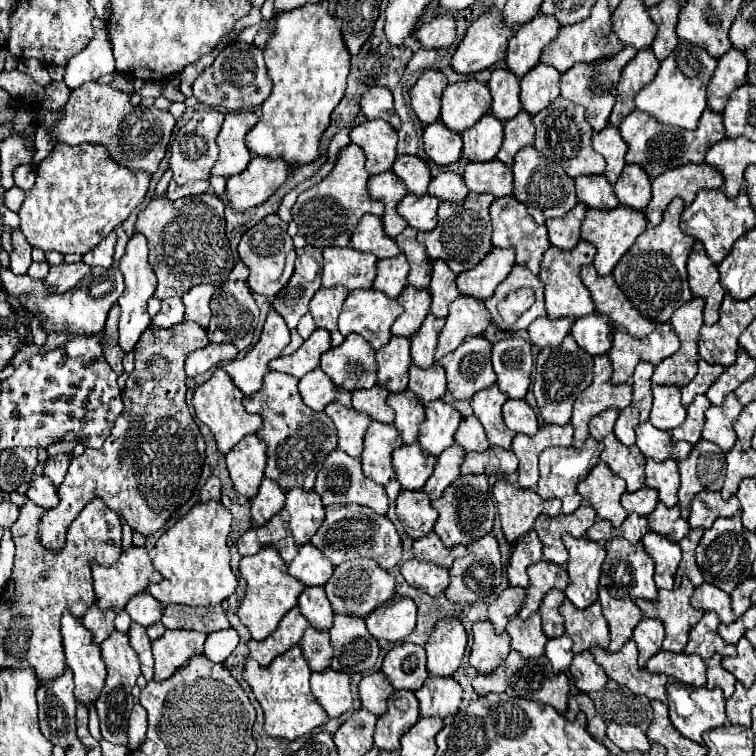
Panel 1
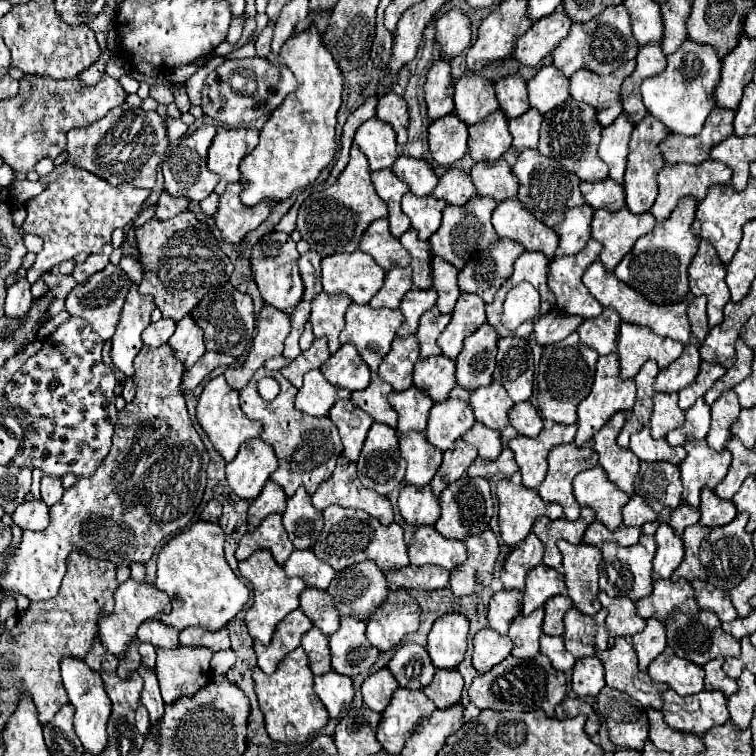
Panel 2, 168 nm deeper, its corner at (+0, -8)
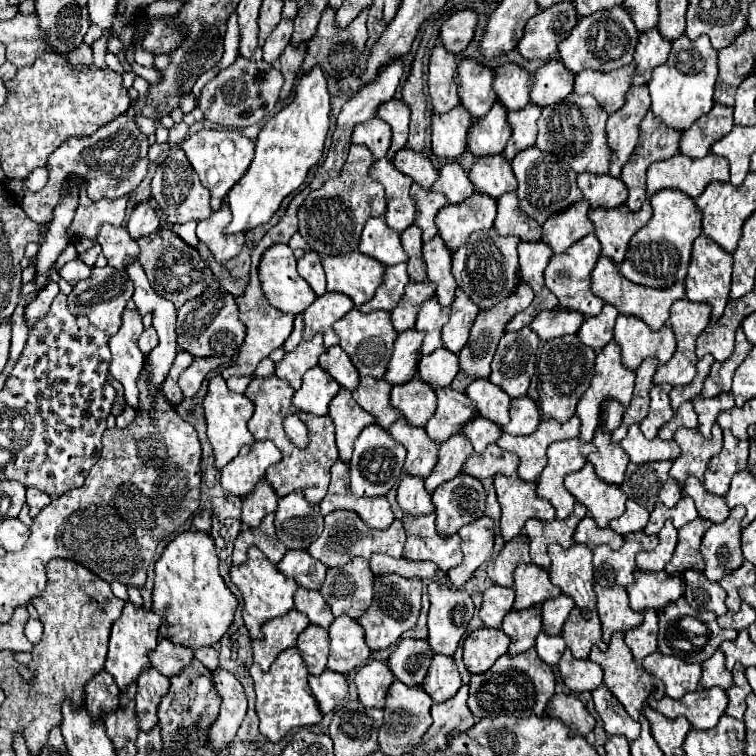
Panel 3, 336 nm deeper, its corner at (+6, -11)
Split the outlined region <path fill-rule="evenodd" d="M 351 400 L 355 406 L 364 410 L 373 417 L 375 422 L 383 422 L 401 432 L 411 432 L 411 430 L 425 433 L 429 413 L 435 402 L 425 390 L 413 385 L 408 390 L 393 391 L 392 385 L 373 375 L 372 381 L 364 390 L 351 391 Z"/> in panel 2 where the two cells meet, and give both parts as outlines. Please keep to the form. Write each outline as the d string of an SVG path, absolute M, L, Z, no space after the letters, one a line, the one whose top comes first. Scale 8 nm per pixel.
M374 374L367 388L351 391L351 400L355 406L370 414L375 422L383 422L397 429L398 414L388 402L391 392L393 392L392 385L380 380Z
M413 385L408 390L393 391L388 402L398 414L397 431L425 433L430 410L435 404L425 390Z

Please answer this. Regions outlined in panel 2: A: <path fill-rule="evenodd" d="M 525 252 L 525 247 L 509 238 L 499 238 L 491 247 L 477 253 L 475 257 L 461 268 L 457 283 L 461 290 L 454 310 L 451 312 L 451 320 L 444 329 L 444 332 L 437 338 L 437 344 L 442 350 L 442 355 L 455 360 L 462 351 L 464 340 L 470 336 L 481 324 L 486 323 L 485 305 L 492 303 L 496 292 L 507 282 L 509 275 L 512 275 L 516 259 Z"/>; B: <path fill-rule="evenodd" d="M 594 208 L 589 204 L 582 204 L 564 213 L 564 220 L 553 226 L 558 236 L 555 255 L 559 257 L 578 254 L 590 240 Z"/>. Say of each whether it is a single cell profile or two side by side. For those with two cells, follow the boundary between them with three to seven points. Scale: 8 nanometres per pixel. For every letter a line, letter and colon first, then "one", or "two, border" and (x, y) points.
A: two, border (461, 292), (473, 292), (485, 304)
B: one

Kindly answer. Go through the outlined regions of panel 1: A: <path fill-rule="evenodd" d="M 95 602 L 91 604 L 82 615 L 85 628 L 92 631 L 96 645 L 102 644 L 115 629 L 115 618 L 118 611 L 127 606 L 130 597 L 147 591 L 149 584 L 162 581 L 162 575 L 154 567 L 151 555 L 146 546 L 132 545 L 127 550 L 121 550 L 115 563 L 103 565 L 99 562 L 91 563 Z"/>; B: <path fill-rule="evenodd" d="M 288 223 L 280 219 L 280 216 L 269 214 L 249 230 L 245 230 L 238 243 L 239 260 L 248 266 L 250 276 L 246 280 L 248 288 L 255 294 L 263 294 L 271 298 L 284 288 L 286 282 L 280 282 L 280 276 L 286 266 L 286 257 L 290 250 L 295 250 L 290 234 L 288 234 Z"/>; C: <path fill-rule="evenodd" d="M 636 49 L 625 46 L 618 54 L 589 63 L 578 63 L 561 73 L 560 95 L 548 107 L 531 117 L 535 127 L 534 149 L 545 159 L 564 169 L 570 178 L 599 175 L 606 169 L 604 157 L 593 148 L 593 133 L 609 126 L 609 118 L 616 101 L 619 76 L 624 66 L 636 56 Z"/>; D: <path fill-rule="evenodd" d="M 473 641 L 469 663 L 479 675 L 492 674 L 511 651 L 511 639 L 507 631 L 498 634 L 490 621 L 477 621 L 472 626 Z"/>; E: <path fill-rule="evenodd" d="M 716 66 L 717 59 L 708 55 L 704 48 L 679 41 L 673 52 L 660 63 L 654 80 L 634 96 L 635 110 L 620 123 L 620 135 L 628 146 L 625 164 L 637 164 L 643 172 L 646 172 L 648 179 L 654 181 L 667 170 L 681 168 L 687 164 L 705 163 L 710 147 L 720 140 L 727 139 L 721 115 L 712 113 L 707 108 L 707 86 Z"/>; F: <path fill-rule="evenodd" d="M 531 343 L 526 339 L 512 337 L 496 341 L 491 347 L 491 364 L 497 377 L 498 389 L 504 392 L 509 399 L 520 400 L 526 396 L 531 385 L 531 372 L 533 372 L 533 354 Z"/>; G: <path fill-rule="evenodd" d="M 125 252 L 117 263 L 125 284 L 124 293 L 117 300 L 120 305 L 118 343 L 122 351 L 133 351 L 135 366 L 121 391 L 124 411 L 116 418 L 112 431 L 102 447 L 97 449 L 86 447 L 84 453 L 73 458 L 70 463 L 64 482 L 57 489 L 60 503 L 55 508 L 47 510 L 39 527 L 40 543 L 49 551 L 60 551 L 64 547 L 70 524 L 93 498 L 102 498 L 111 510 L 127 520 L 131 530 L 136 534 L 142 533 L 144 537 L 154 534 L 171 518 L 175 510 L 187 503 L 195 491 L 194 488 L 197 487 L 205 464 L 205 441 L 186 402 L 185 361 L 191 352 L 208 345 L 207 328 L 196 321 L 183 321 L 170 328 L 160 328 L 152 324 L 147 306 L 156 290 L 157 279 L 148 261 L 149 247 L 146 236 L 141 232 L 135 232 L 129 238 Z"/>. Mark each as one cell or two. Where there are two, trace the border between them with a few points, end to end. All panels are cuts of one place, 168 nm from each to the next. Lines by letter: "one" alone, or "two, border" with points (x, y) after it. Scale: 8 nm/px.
A: two, border (96, 600), (100, 607), (107, 608), (111, 606), (117, 612)
B: one
C: two, border (559, 97), (567, 98), (584, 109), (585, 120), (593, 132)
D: one
E: two, border (706, 106), (701, 112), (695, 128), (692, 130), (661, 124), (645, 111), (635, 109)
F: one
G: two, border (151, 323), (139, 335), (133, 350)

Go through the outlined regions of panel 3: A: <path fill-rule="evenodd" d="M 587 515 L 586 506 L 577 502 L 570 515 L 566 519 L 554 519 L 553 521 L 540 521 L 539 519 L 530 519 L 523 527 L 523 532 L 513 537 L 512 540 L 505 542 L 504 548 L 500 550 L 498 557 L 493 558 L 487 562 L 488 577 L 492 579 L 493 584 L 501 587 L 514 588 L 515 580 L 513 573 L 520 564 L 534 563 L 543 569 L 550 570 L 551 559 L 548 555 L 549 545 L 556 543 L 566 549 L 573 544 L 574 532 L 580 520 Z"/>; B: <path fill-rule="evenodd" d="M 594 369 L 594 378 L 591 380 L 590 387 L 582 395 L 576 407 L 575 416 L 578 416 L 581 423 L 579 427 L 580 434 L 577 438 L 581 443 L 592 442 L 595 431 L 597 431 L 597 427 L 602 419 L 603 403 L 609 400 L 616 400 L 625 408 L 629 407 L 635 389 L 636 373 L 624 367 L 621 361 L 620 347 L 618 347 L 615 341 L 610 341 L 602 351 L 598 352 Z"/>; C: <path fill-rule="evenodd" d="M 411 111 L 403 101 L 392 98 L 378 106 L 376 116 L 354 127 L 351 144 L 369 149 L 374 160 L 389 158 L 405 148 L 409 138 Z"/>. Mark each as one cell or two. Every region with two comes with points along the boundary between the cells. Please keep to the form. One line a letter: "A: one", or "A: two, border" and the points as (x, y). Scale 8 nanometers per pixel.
A: two, border (524, 531), (529, 541), (528, 552), (532, 561)
B: one
C: two, border (376, 116), (387, 124), (391, 132), (390, 143), (386, 152), (387, 157)

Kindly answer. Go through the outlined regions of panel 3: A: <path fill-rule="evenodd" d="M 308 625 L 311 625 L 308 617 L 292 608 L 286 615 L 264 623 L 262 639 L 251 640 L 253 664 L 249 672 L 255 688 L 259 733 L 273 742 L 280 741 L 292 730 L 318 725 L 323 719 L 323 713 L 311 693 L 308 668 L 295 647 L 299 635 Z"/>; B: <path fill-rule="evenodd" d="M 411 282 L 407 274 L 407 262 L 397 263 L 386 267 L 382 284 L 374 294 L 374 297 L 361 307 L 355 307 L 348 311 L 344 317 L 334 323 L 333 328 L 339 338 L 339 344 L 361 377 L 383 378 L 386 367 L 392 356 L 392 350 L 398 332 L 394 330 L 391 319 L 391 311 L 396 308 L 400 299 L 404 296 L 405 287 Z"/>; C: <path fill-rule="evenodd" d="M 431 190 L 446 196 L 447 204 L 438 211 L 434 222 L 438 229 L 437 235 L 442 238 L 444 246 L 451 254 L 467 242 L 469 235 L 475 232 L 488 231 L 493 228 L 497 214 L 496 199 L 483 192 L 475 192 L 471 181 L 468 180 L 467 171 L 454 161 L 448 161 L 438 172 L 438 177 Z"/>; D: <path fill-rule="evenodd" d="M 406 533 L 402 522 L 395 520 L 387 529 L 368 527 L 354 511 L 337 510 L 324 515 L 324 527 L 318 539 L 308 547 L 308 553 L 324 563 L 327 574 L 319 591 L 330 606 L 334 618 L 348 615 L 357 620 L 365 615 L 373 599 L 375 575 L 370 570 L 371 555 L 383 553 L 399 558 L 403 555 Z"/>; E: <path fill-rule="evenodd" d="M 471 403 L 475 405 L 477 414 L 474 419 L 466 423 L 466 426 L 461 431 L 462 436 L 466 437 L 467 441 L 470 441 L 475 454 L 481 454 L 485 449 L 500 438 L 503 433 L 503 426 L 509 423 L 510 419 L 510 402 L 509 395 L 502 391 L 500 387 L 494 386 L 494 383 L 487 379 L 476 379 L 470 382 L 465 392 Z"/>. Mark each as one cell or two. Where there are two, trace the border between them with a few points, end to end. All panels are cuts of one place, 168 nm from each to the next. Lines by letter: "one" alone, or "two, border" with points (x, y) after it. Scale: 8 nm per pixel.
A: two, border (294, 647), (285, 648), (264, 671), (255, 662), (253, 663)
B: two, border (356, 308), (362, 312), (377, 309), (385, 309), (390, 312)
C: two, border (474, 192), (457, 203), (447, 204)
D: two, border (368, 560), (361, 556), (354, 556), (339, 566), (327, 568)
E: two, border (477, 414), (488, 418), (502, 428)

